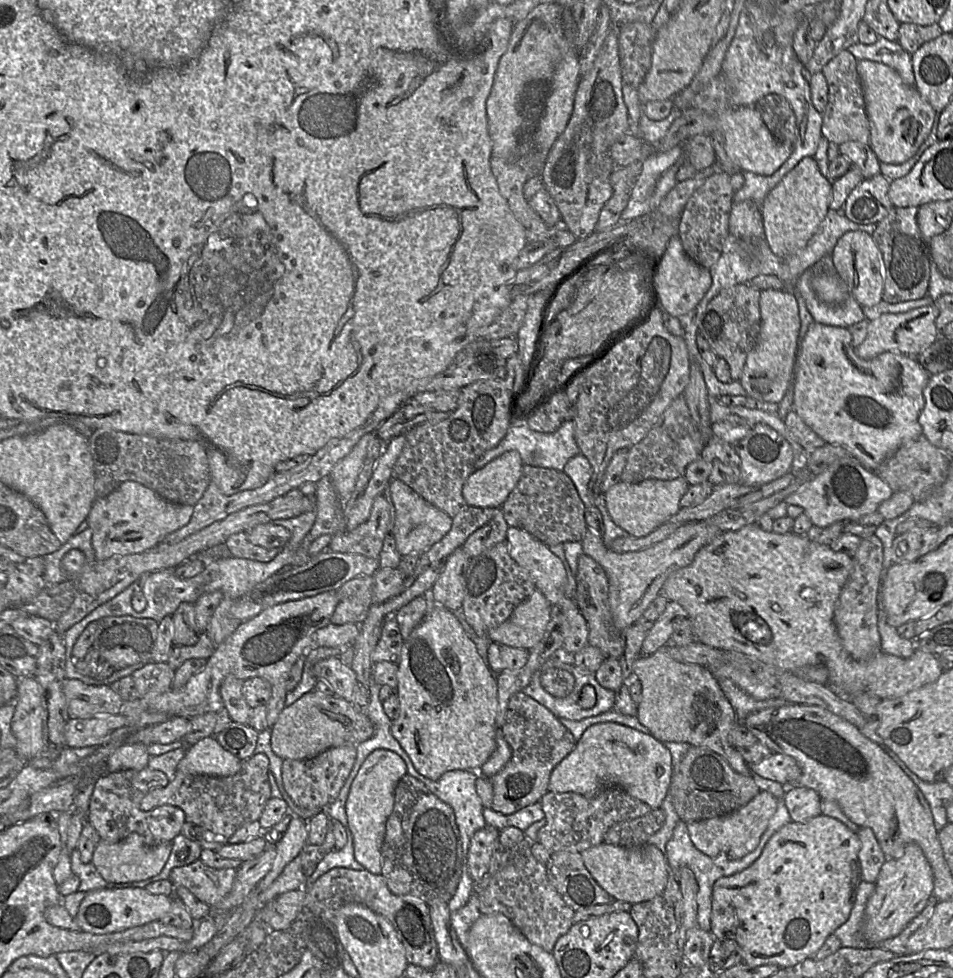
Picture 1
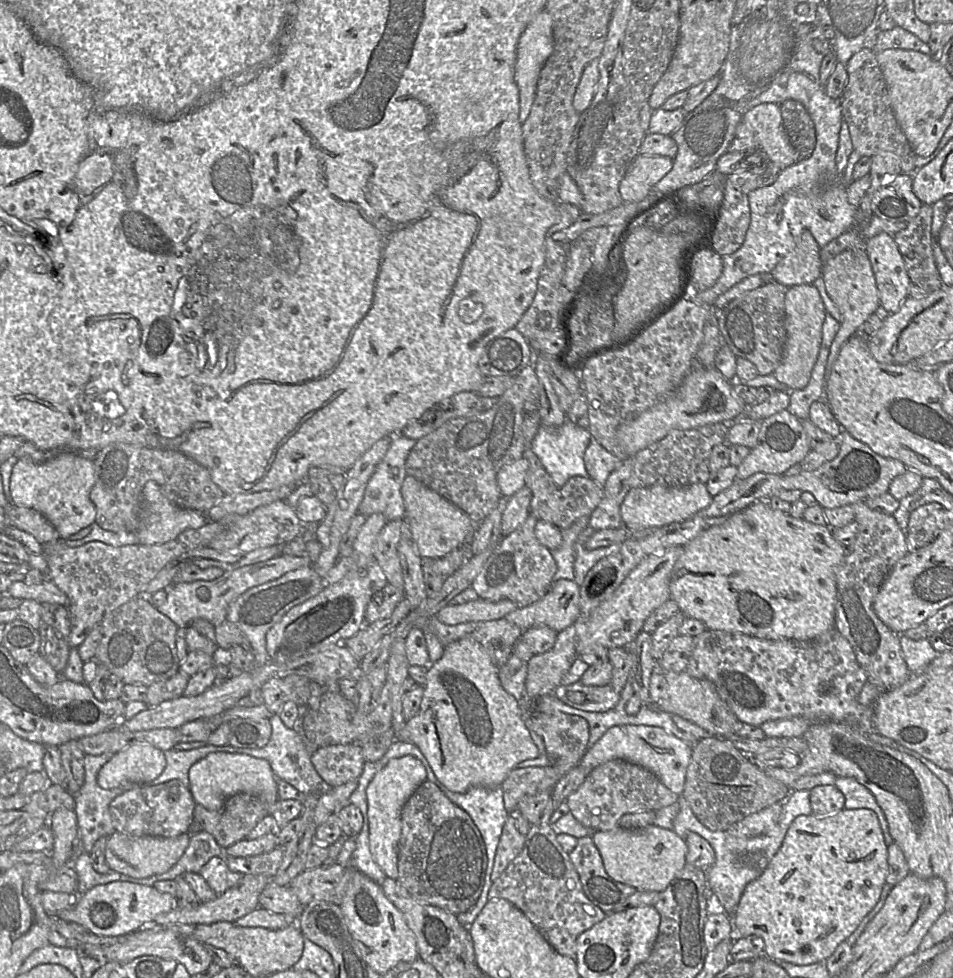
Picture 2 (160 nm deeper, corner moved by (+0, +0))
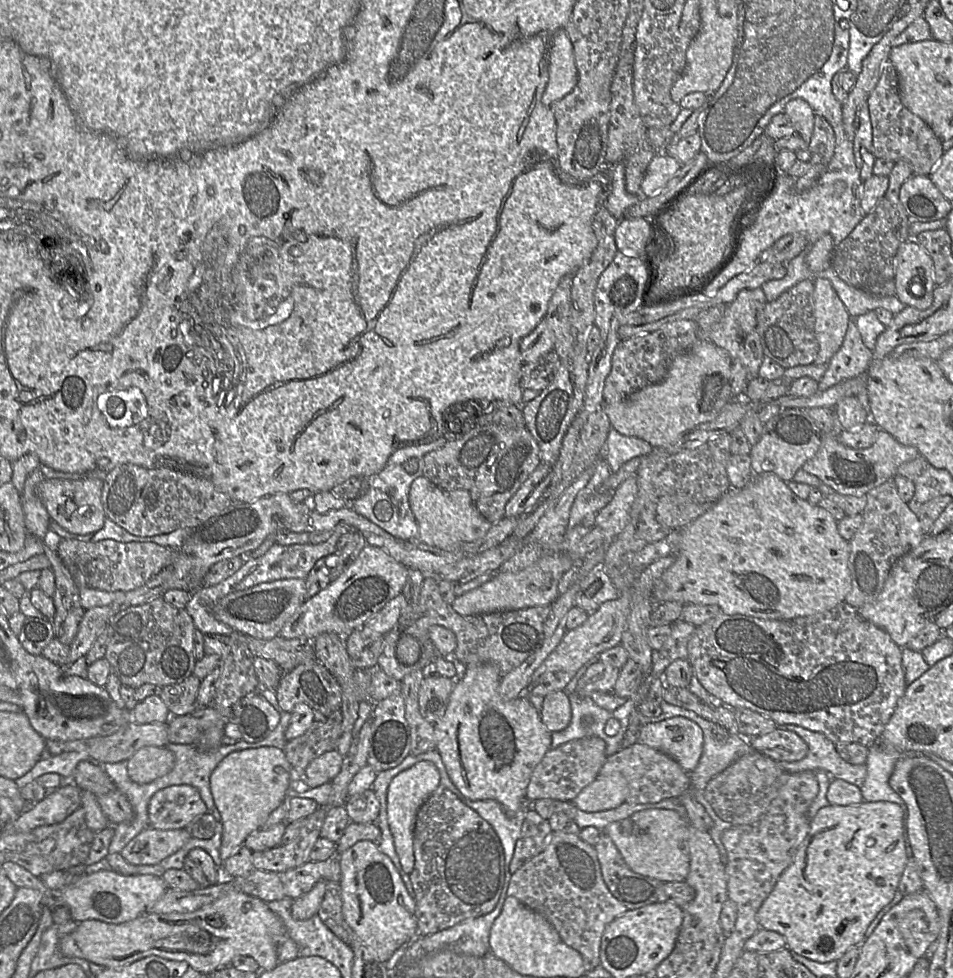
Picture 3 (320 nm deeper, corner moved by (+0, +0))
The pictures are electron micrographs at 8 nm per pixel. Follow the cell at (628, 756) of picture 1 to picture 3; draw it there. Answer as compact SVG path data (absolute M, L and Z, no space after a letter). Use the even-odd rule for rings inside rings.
M684 717L642 725L637 742L673 760L688 774L698 765L703 750L702 729Z

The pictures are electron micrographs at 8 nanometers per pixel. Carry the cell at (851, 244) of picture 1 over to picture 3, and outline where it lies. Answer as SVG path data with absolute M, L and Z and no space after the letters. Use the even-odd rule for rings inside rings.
M908 240L899 246L894 268L895 296L908 307L929 308L933 295L925 292L925 278L931 278L934 275L933 260L929 254L916 241Z

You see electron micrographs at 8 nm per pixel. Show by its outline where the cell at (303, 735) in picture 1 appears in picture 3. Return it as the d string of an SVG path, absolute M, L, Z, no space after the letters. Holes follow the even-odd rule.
M491 664L463 667L444 715L434 723L435 750L441 756L450 780L465 798L471 801L495 800L508 815L514 815L526 806L531 807L531 803L525 803L526 789L533 770L551 748L551 732L527 698L520 696L509 701L501 698L500 678L498 669Z

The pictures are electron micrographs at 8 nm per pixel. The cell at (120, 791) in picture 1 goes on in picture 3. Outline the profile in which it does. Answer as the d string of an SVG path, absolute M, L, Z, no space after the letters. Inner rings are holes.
M173 785L157 791L148 805L149 827L158 830L185 828L196 817L208 813L199 792L190 785Z

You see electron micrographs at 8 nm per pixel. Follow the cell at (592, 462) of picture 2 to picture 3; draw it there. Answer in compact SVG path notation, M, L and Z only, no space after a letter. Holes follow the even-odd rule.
M612 429L601 449L601 458L608 464L611 473L615 473L631 459L646 456L652 450L653 447L648 442L621 435Z

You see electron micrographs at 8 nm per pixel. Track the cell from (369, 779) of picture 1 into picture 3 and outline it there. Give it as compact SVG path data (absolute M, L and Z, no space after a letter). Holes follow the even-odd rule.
M420 761L397 774L390 782L387 790L387 823L393 838L395 851L400 860L400 873L407 875L414 866L413 832L416 815L422 804L440 785L440 774L435 765L428 761Z

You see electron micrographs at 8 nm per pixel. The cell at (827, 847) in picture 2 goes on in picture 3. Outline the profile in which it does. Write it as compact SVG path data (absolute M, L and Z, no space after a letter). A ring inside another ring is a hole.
M861 802L849 806L825 806L820 809L811 819L809 832L796 850L790 864L779 876L771 893L764 900L757 912L757 921L760 928L775 931L786 939L786 947L794 953L805 956L816 962L838 961L848 949L865 941L865 932L876 917L876 915L889 904L898 890L898 885L907 864L911 857L911 848L905 840L905 810L901 806L890 802Z

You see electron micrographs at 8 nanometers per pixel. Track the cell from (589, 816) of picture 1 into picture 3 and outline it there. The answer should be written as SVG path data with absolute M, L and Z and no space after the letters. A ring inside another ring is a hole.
M634 744L620 749L609 756L602 766L599 775L605 776L615 772L621 773L628 783L627 804L657 803L664 799L679 799L689 790L689 774L669 756L642 744Z

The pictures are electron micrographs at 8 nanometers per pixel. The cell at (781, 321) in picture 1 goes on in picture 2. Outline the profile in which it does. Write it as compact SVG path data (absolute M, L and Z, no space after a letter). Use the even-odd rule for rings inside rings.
M801 284L788 289L785 296L786 341L782 359L772 374L790 391L804 388L809 382L820 351L826 315L819 290L813 284Z

